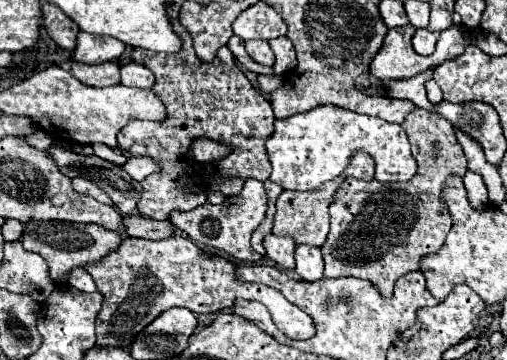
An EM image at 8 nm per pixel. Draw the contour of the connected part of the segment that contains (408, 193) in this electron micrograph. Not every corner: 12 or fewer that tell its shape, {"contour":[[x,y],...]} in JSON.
{"contour":[[413,108],[409,182],[345,180],[321,246],[325,276],[391,296],[451,228],[465,176],[453,124]]}

